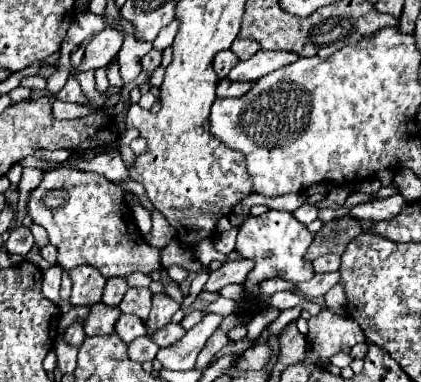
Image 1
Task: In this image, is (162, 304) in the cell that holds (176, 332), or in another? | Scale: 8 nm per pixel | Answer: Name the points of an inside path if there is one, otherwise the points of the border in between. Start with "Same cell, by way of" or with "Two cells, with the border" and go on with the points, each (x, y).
Two cells, with the border (148, 325), (150, 331), (156, 332), (159, 328), (165, 327), (167, 324), (170, 324), (172, 322)

